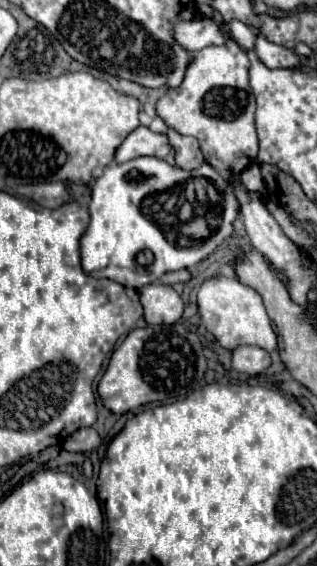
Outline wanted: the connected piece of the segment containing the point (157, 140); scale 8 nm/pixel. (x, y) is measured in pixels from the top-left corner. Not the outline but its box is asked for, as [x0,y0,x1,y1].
[116,125,172,163]

